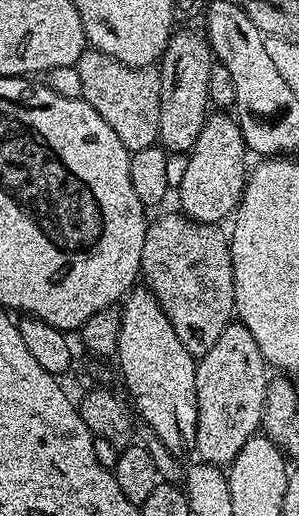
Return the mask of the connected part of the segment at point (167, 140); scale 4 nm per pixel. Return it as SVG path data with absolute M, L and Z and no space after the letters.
M176 29L167 41L163 57L157 63L161 80L161 116L159 117L158 145L172 155L186 155L197 144L197 136L201 136L201 128L209 117L209 68L213 61L211 46L207 43L206 33L195 30Z

